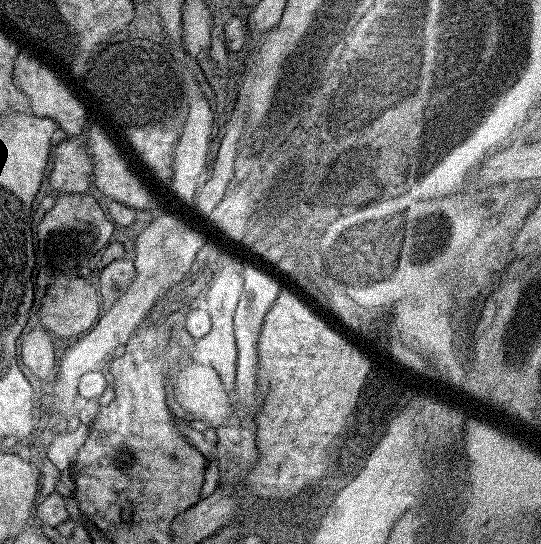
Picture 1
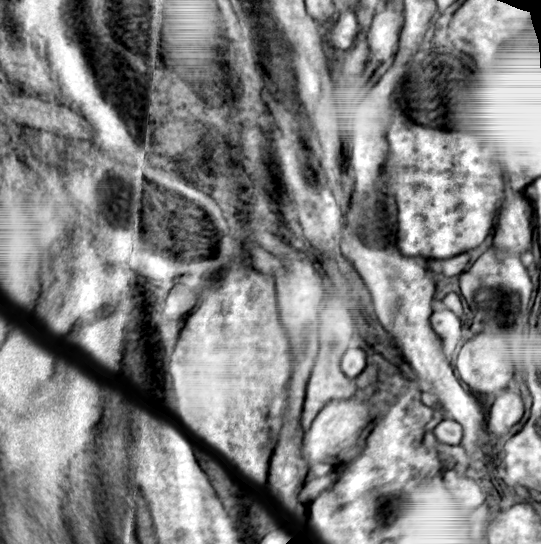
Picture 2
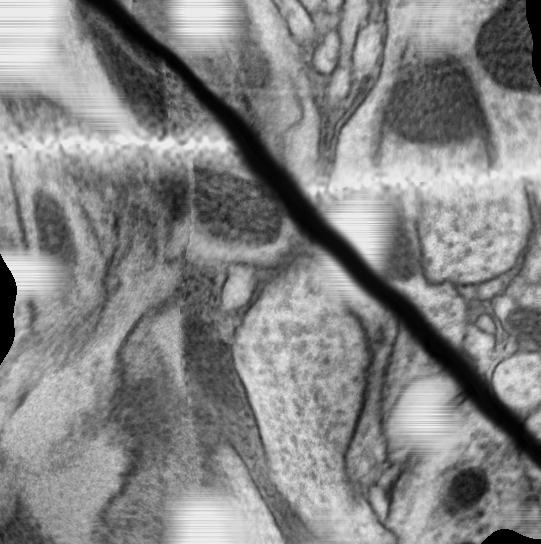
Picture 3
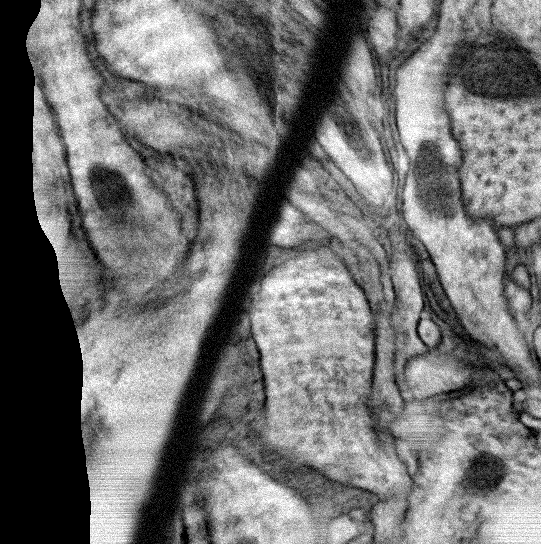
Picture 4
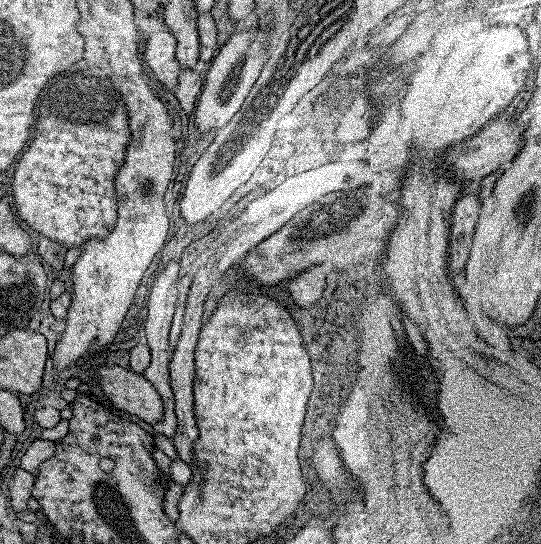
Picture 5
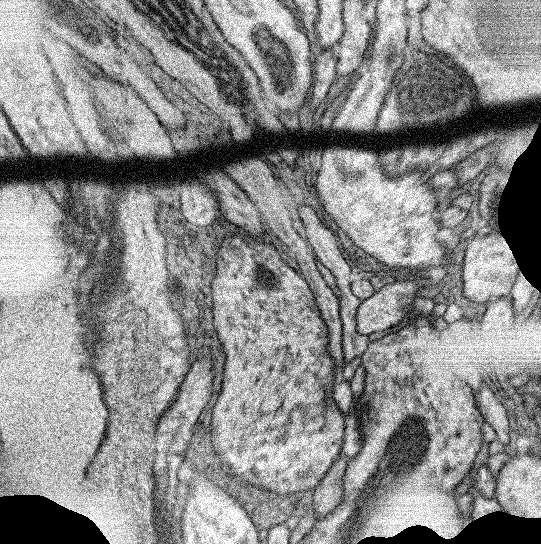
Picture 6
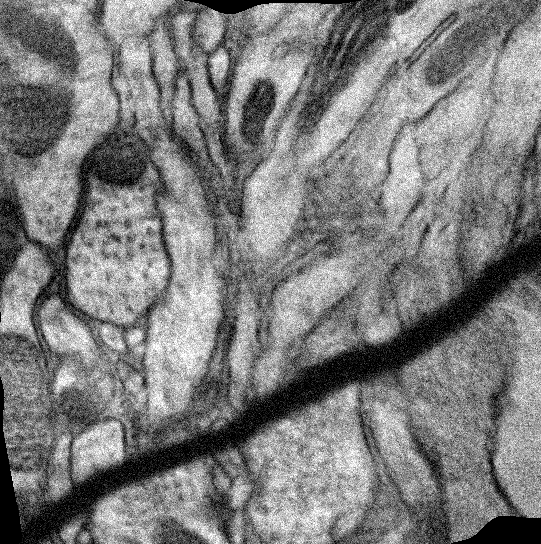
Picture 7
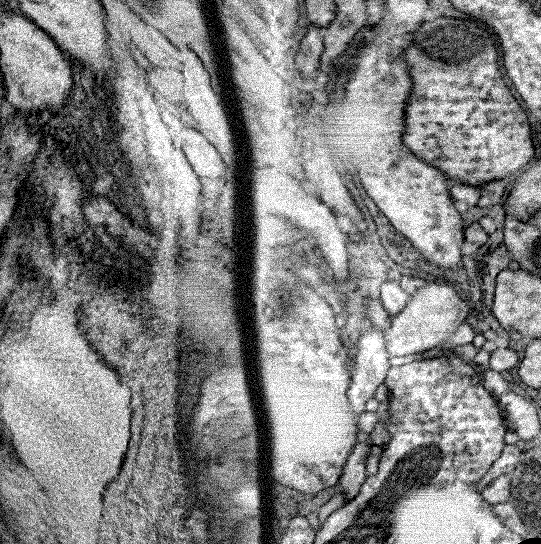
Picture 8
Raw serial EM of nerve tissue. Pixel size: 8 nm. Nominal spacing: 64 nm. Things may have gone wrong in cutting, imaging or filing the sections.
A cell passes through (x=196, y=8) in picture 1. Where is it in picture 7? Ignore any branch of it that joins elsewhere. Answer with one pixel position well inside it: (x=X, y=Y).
(x=186, y=123)

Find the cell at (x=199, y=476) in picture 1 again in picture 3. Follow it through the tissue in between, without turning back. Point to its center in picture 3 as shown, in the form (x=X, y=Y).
(x=458, y=487)

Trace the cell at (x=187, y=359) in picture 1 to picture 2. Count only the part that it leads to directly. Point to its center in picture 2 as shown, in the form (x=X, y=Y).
(x=366, y=382)

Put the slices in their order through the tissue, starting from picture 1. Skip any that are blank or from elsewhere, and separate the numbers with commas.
1, 2, 3, 4, 5, 6, 7, 8

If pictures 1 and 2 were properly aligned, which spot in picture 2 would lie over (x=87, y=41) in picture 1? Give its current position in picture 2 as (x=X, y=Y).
(x=491, y=52)

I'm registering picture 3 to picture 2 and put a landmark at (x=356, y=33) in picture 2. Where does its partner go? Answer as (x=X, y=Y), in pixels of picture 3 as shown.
(x=341, y=54)

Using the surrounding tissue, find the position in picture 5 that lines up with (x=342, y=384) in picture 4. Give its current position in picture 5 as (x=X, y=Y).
(x=229, y=445)

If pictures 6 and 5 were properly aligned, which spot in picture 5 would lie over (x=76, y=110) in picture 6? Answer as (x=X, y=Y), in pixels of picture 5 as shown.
(x=417, y=113)

